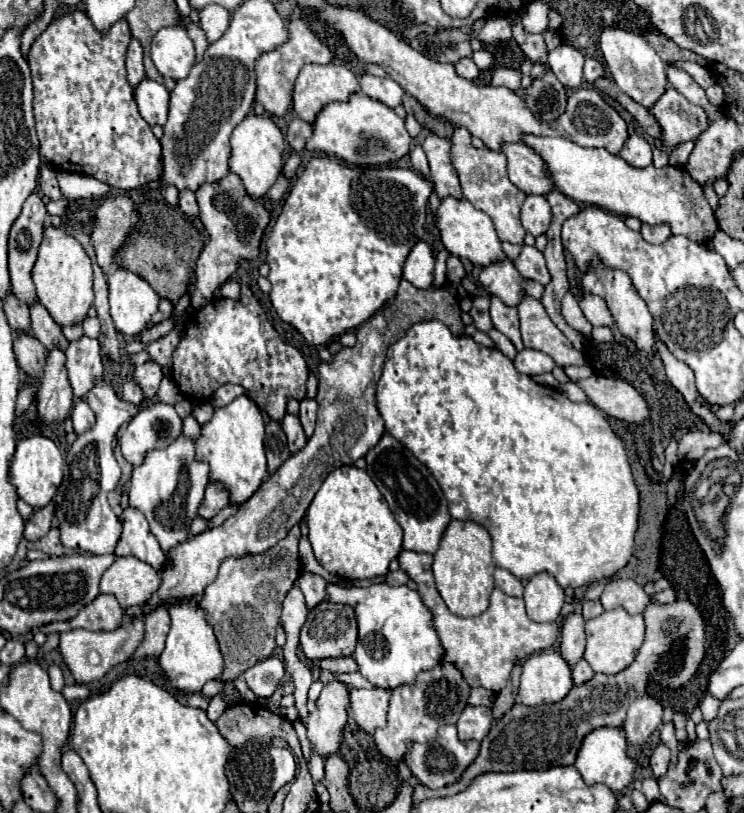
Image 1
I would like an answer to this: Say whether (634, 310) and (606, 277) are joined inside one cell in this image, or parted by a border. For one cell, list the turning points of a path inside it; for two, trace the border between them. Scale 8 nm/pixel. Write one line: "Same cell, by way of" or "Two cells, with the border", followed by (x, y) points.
Same cell, by way of (612, 292)

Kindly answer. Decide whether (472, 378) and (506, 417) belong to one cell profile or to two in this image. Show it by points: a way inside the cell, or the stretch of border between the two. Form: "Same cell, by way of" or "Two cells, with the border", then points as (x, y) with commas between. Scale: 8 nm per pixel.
Same cell, by way of (492, 400)

